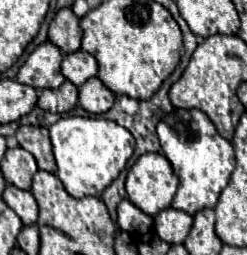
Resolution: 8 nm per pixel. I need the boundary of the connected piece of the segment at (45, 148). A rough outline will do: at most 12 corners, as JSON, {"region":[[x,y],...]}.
{"region":[[20,126],[18,144],[34,154],[40,170],[56,172],[44,126]]}

